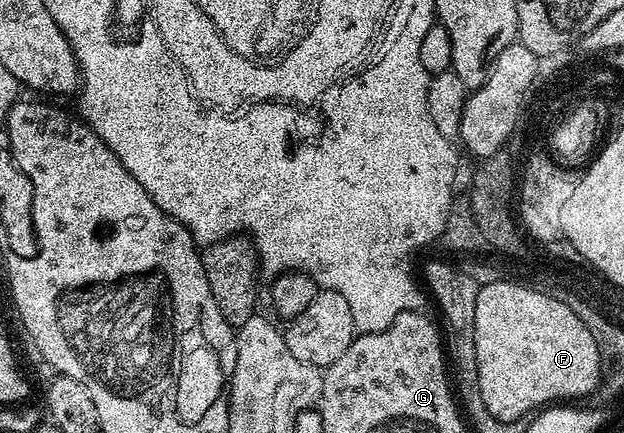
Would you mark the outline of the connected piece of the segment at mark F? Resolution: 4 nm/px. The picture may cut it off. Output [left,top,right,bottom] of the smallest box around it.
[474,279,602,417]

